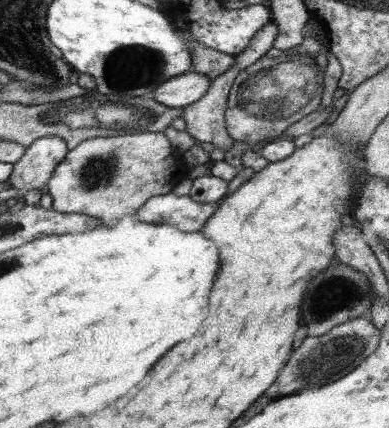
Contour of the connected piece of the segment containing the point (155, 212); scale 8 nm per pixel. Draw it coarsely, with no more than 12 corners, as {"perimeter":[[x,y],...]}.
{"perimeter":[[188,195],[152,197],[136,217],[144,223],[198,231],[218,203]]}

